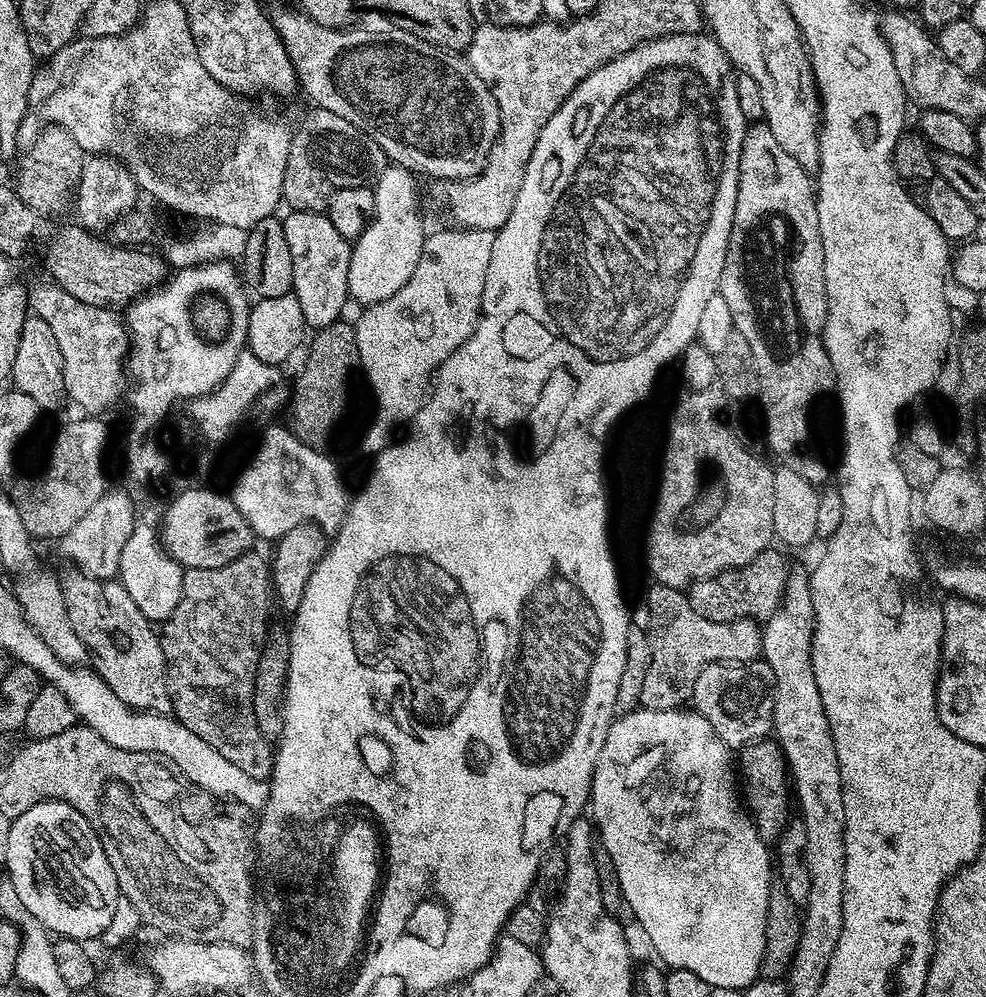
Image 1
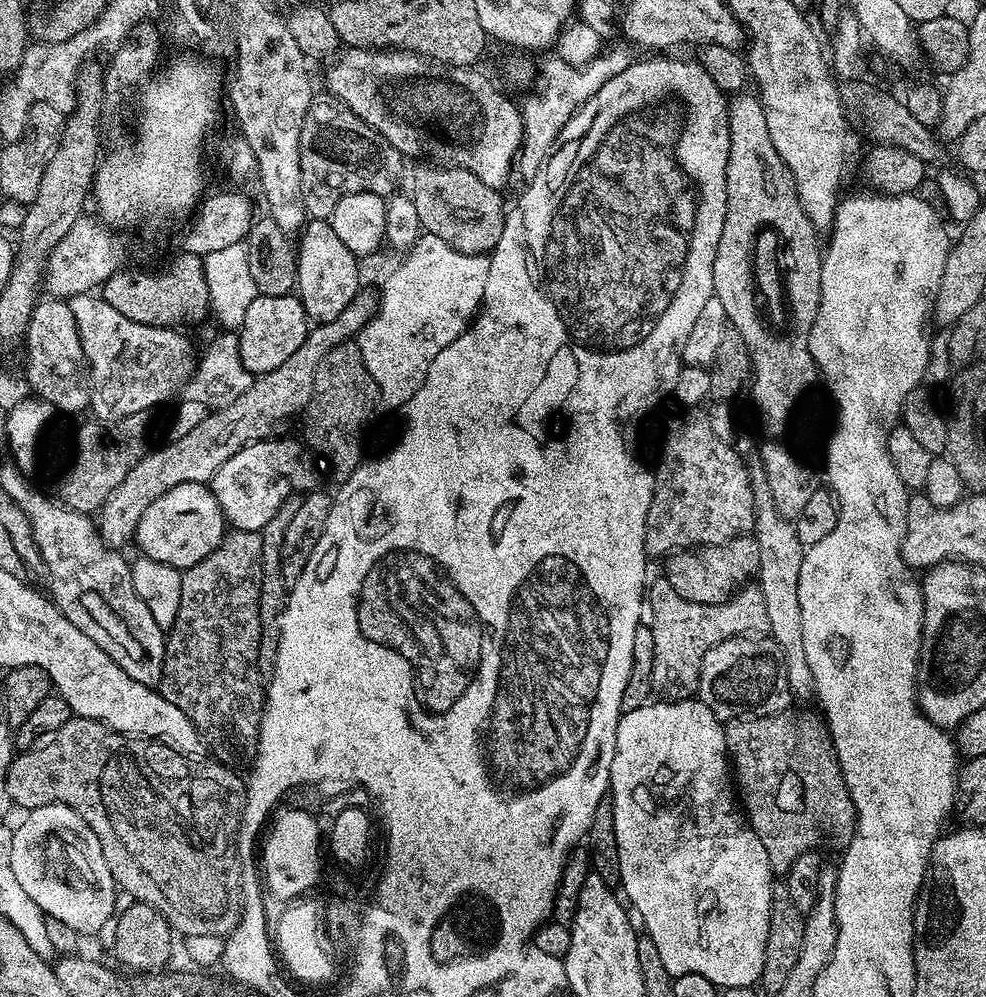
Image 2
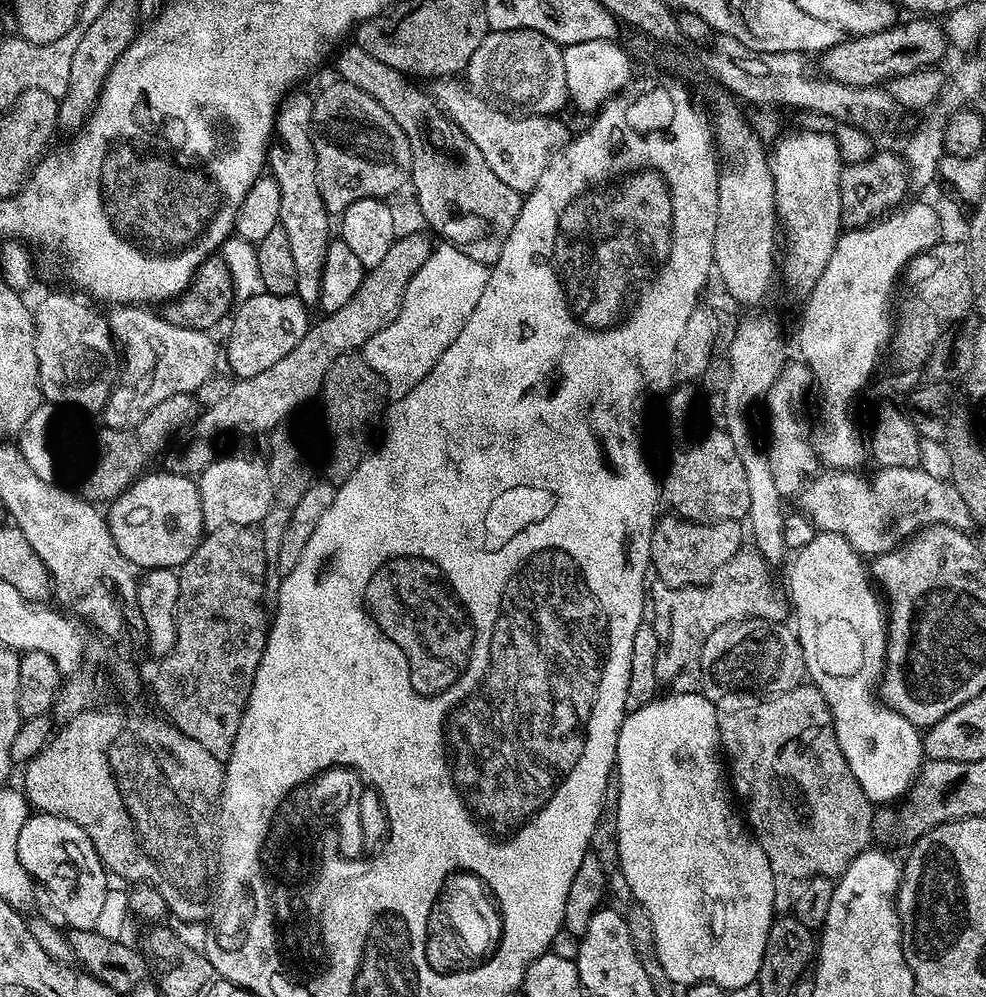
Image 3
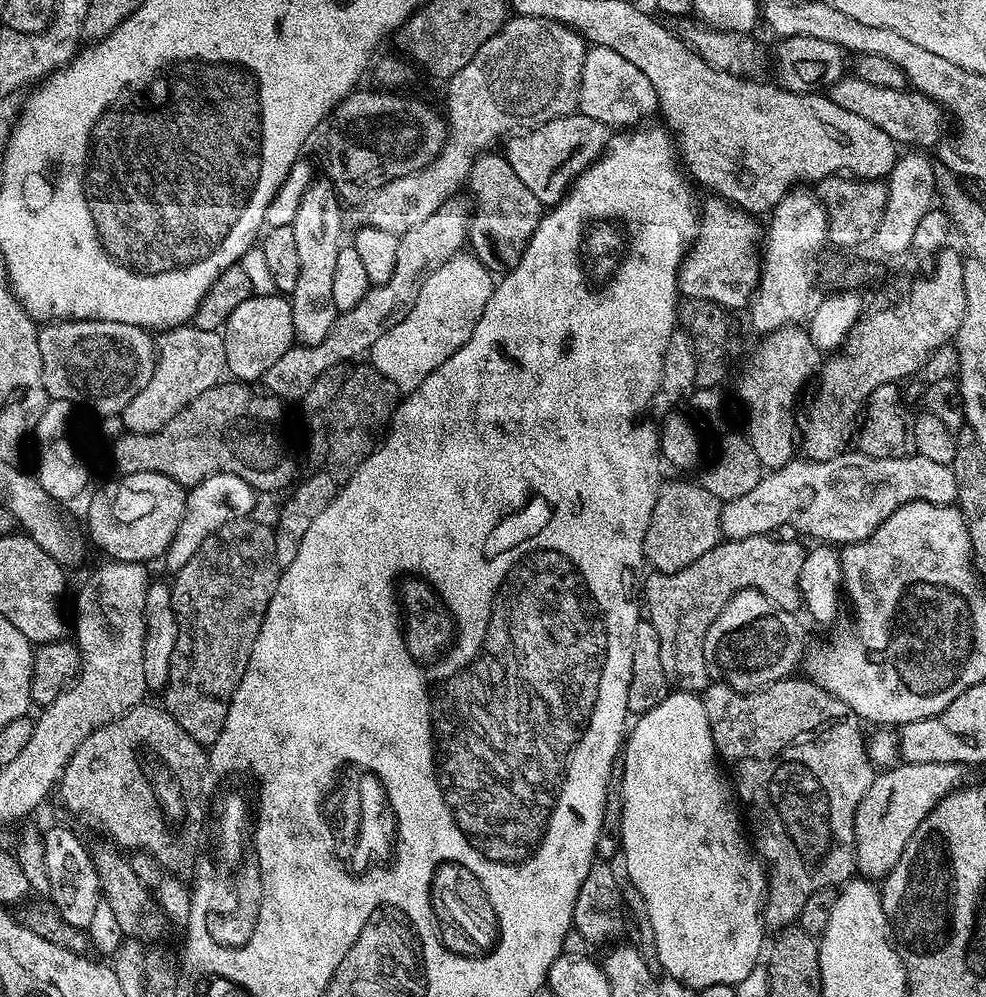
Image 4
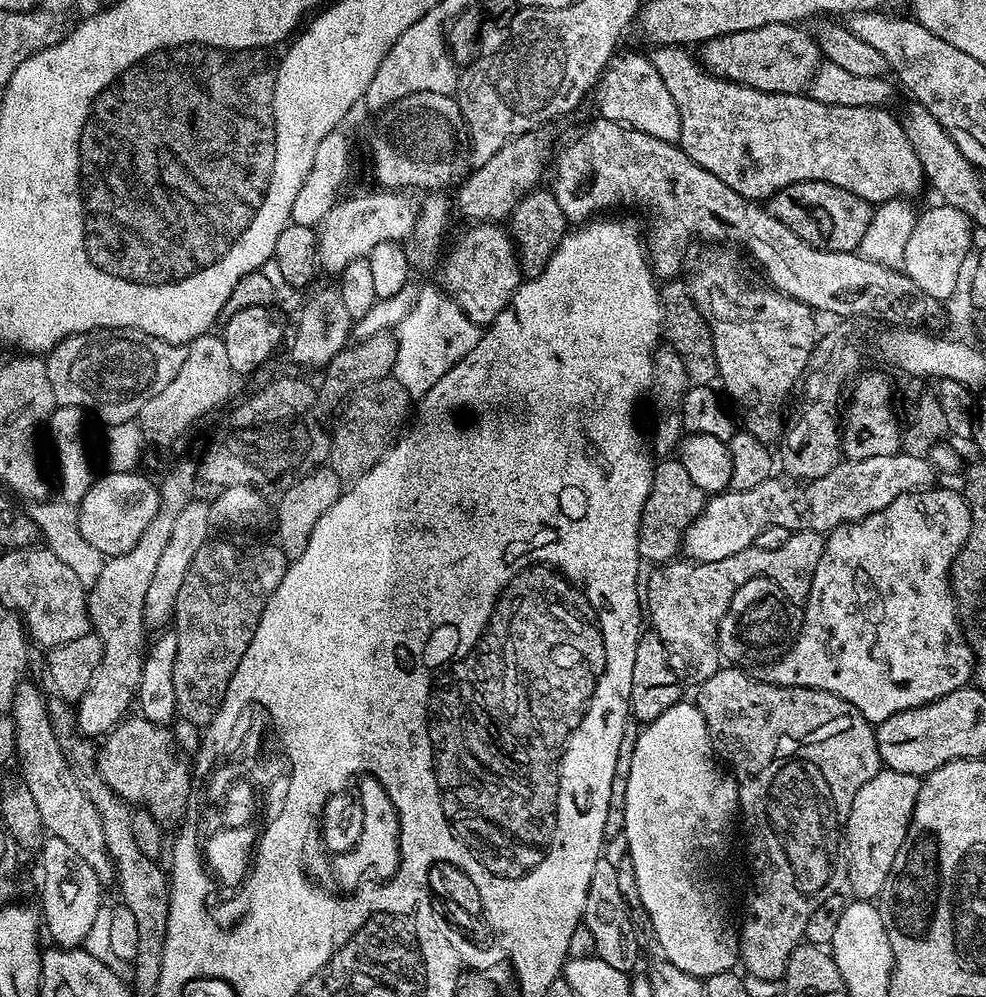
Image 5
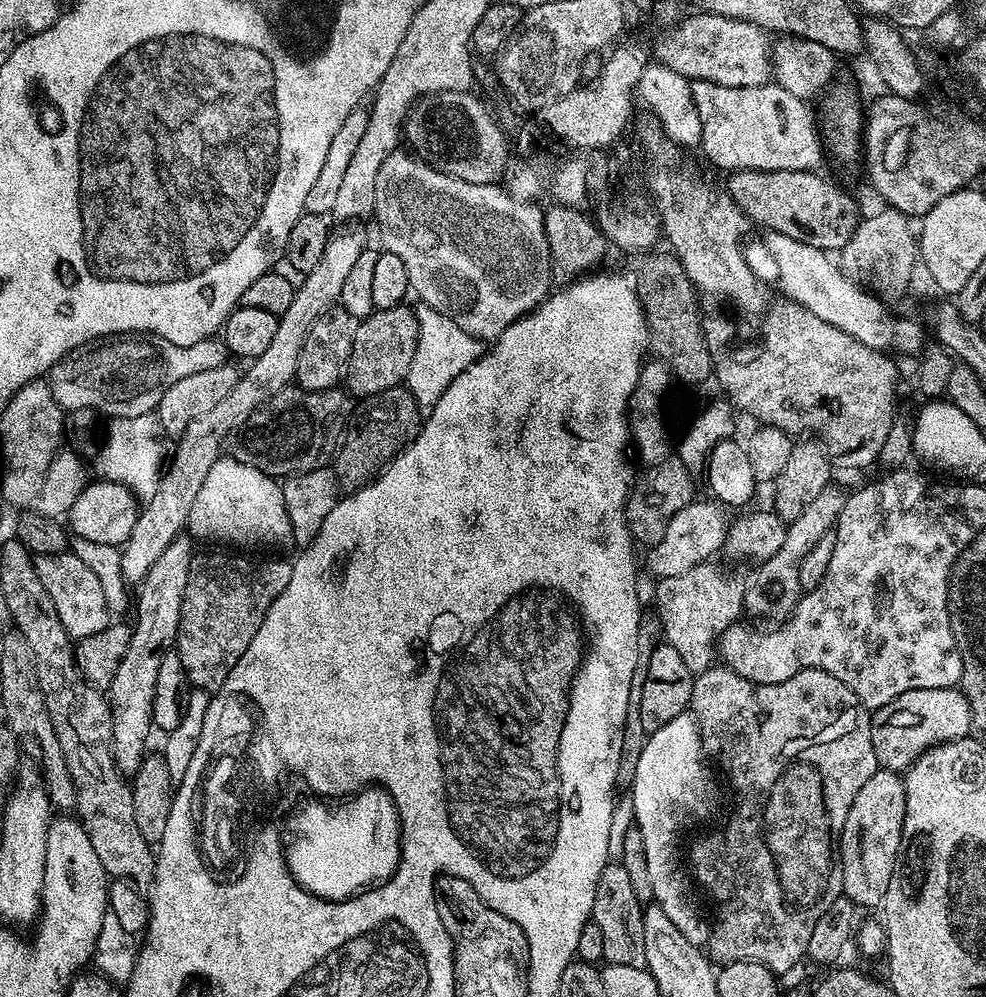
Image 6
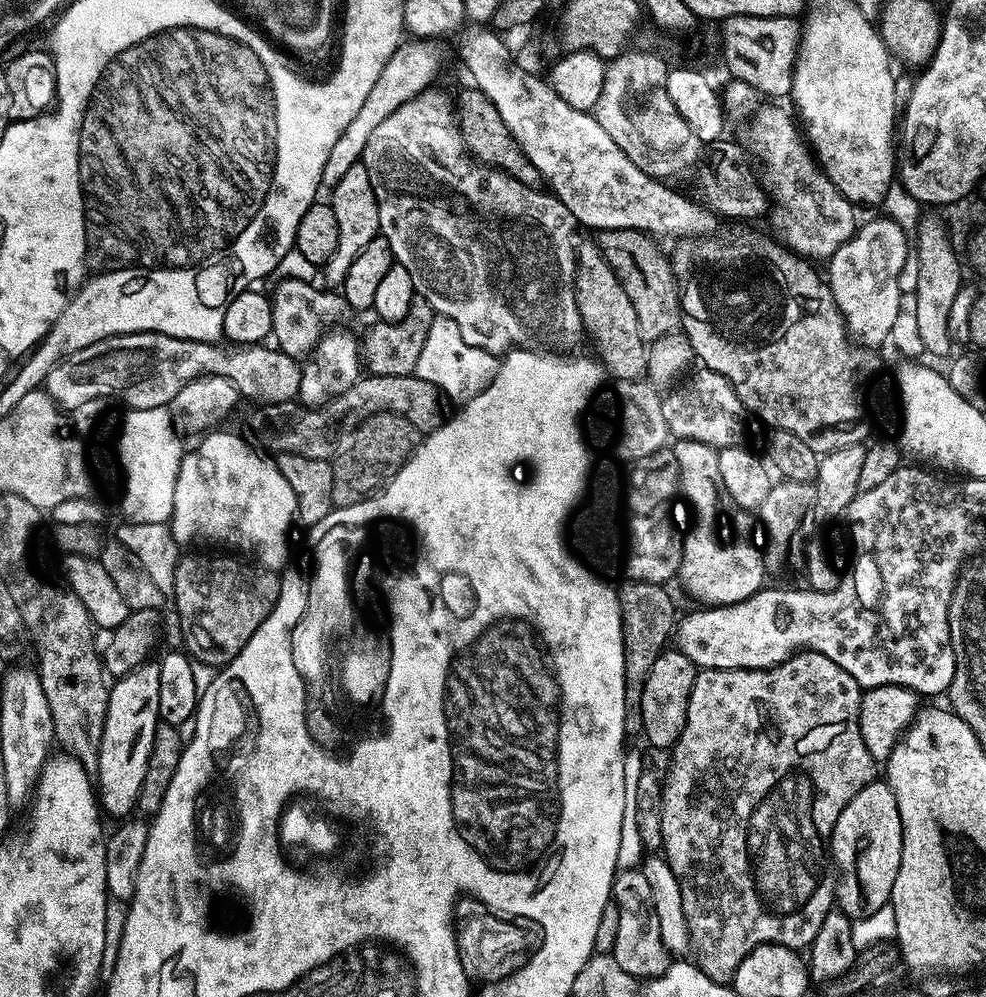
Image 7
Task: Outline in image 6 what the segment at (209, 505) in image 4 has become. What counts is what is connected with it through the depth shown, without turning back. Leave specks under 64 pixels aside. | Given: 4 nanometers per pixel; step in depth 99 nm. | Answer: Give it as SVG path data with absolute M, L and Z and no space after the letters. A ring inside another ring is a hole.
M177 534L162 550L162 555L146 570L144 579L139 581L134 596L134 612L136 608L136 624L131 625L132 637L126 650L126 658L122 658L122 666L118 666L118 674L114 674L110 689L110 707L112 710L112 757L116 763L116 771L125 777L132 778L143 762L148 744L148 735L154 732L152 723L152 699L154 698L154 682L158 682L158 666L162 666L162 658L173 651L178 622L182 618L182 594L186 594L186 581L190 578L190 562L193 558L193 541L187 535Z

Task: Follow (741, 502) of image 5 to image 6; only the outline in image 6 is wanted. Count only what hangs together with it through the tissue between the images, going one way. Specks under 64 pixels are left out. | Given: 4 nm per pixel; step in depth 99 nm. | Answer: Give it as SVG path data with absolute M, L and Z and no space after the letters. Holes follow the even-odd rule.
M696 498L691 504L682 506L682 510L674 514L674 518L670 518L666 526L666 534L662 534L658 543L647 549L648 572L652 578L661 580L686 574L686 570L694 570L694 566L711 561L712 555L723 549L730 524L727 519L724 521L723 514L719 512L721 509L715 503L712 504Z

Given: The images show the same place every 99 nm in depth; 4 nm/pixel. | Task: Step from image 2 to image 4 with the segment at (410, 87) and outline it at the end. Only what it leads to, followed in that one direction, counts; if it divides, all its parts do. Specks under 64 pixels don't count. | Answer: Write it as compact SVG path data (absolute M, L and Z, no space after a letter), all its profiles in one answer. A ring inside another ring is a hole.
M573 114L509 135L502 155L514 174L522 180L522 186L526 186L526 190L538 198L541 206L555 206L576 177L603 156L609 139L610 128L607 125L594 118Z

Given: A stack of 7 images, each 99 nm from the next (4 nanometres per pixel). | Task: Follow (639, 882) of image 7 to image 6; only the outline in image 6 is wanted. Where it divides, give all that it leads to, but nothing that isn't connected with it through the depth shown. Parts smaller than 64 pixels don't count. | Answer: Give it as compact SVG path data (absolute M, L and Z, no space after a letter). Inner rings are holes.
M610 862L603 868L595 886L593 923L602 931L604 960L608 964L647 967L644 906L632 888L630 877L620 862Z

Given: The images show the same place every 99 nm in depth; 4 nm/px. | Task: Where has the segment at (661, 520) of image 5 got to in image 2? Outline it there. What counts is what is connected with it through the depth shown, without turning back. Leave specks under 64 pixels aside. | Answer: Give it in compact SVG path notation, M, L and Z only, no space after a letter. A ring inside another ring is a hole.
M755 535L736 536L724 544L709 544L691 550L680 550L667 557L666 579L674 586L674 594L686 598L686 602L721 604L729 600L733 592L745 587L748 580L760 570L760 551Z

